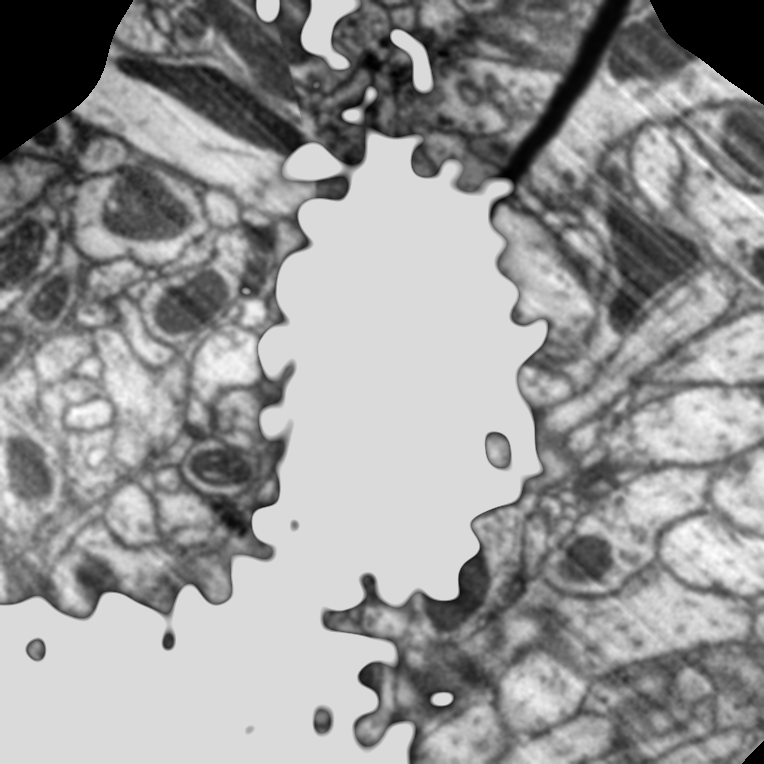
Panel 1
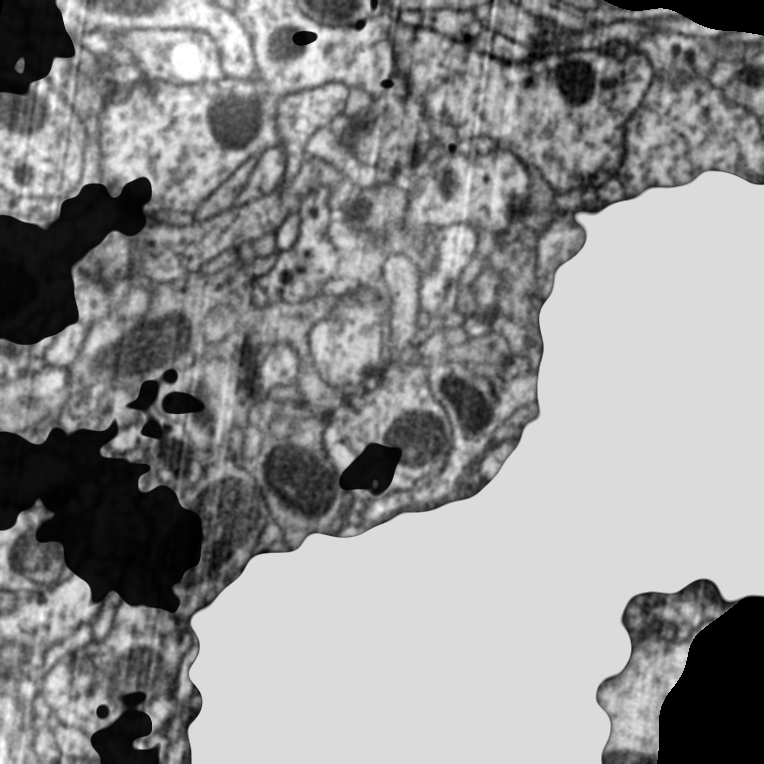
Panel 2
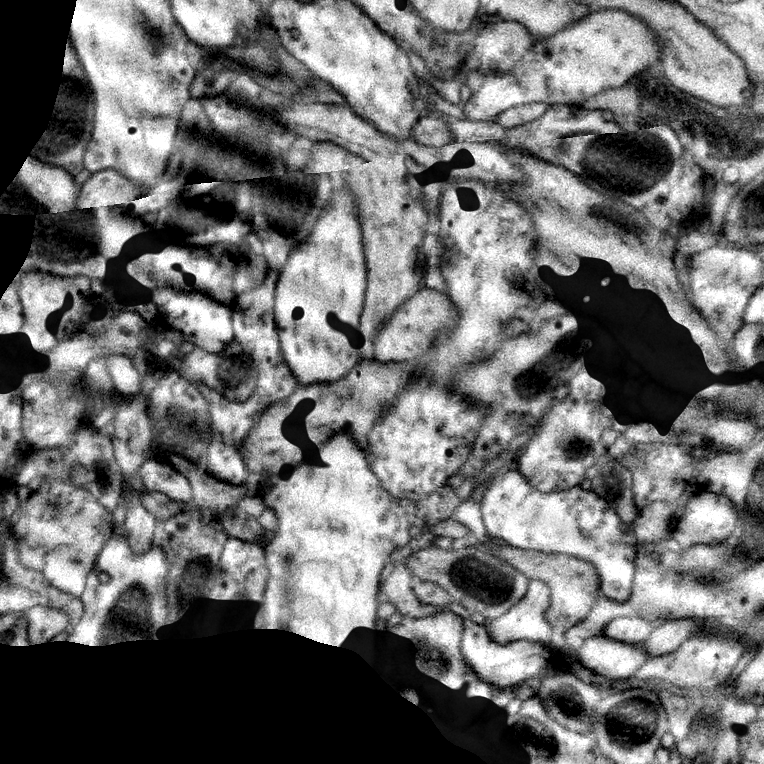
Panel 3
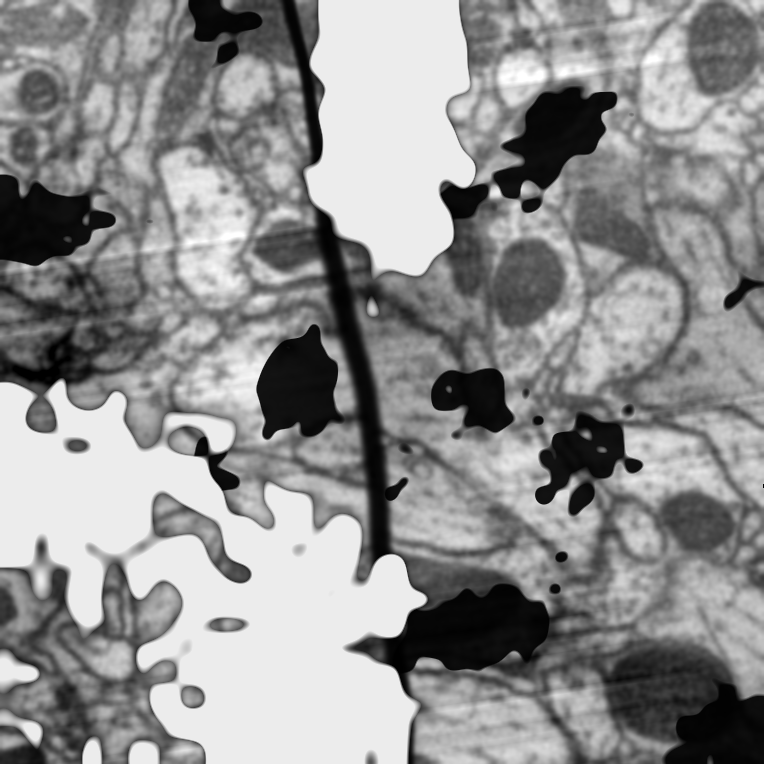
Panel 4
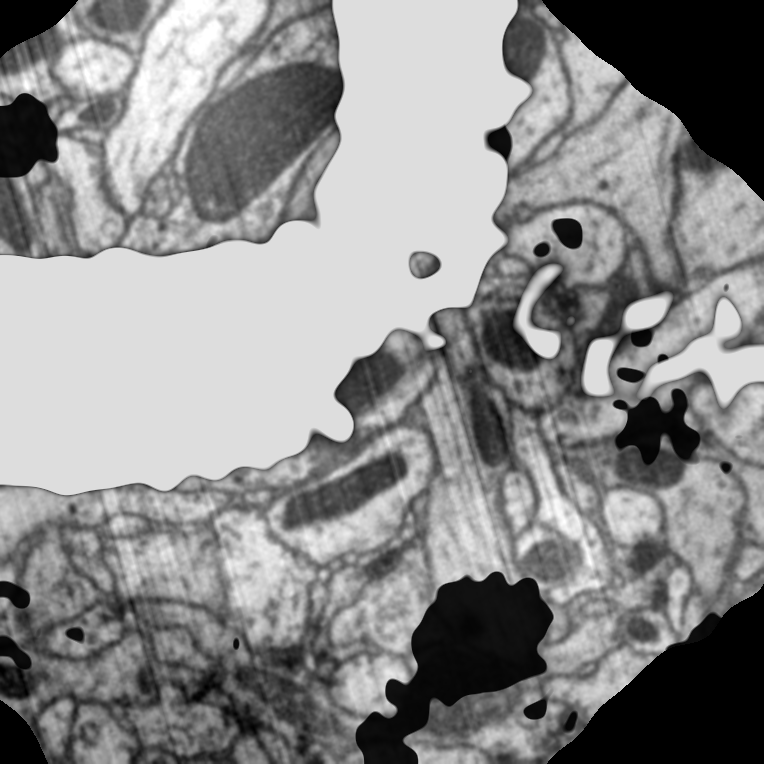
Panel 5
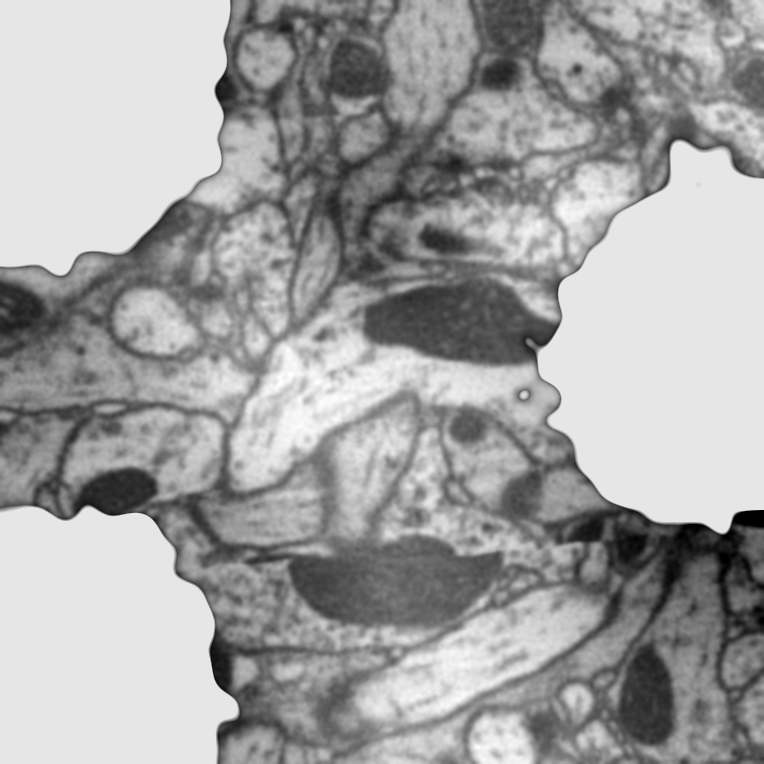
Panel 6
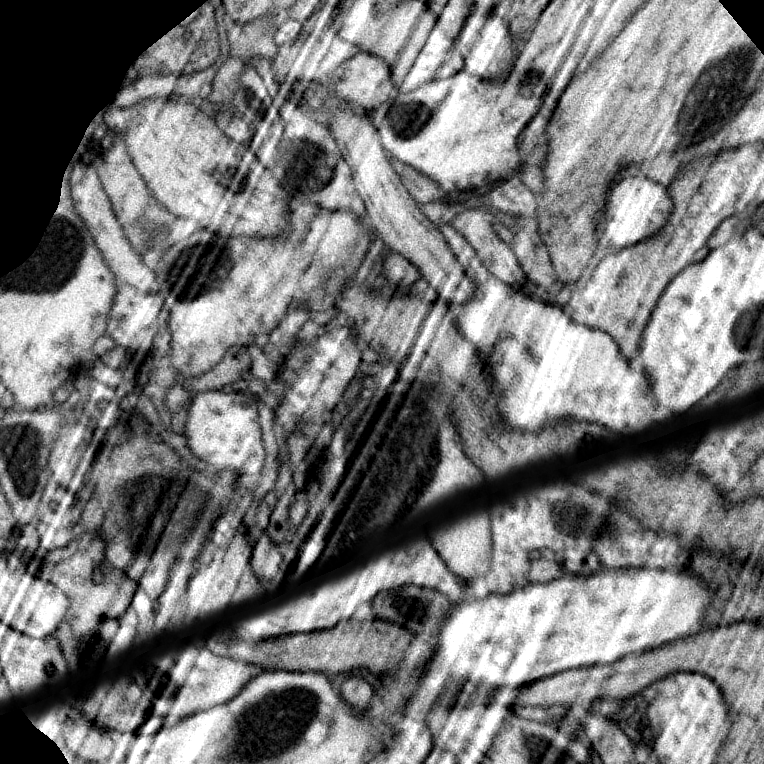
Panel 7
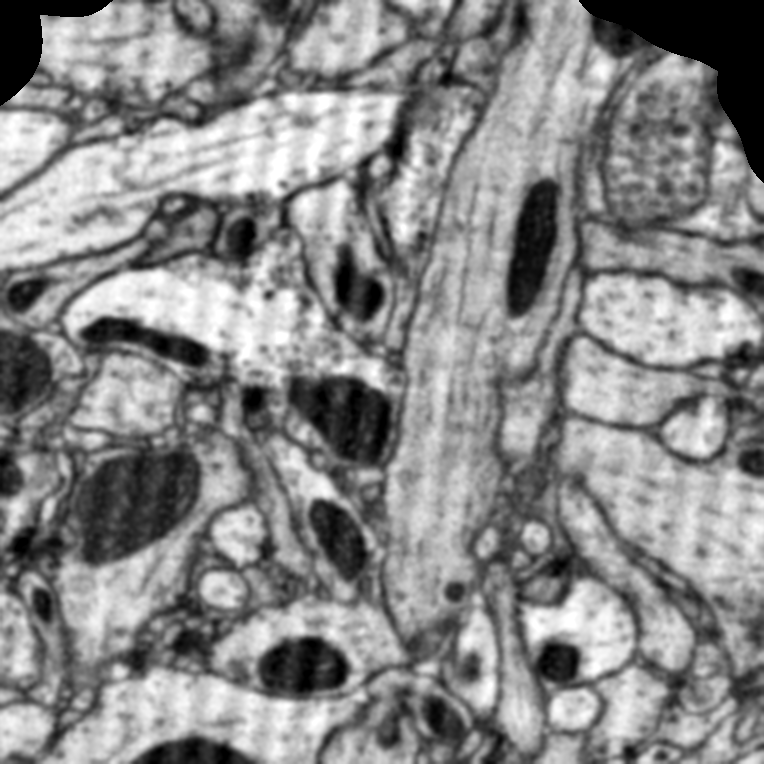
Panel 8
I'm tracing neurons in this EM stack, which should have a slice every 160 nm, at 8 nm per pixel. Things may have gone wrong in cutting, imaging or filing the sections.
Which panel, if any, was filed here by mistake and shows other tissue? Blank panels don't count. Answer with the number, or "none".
2

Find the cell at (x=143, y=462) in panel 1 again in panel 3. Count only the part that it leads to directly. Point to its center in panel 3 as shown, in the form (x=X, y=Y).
(x=574, y=585)

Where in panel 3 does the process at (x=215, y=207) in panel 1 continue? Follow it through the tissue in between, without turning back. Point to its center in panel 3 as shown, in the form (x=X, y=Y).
(x=398, y=589)

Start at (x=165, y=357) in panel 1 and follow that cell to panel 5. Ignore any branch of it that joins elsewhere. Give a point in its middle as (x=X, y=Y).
(x=19, y=681)

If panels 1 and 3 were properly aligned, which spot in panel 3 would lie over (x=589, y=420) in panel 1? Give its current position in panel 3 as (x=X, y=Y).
(x=381, y=131)

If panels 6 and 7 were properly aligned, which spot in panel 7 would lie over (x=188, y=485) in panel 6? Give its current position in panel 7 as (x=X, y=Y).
(x=711, y=371)

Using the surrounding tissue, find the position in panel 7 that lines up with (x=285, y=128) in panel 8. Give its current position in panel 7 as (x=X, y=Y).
(x=494, y=664)

